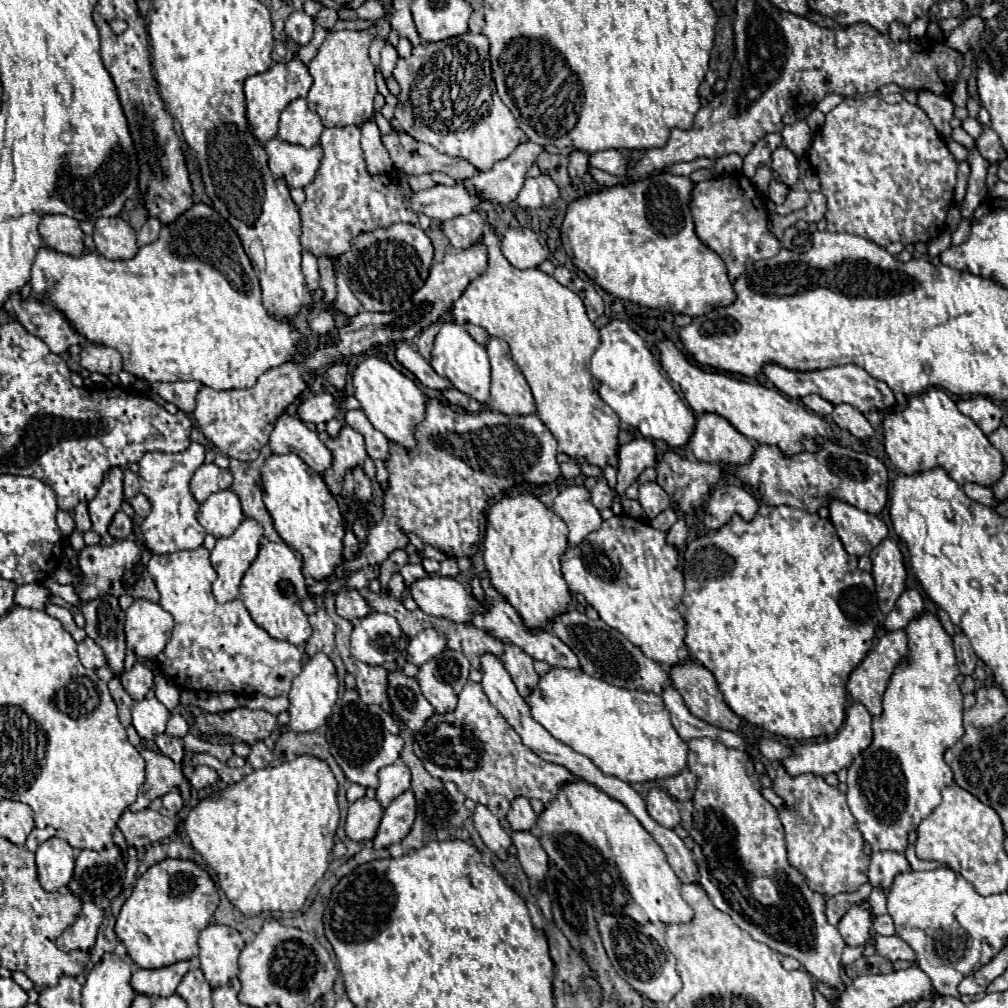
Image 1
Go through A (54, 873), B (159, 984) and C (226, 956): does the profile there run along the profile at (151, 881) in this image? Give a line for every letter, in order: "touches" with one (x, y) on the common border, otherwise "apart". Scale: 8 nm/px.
A: apart
B: touches (164, 964)
C: touches (197, 940)

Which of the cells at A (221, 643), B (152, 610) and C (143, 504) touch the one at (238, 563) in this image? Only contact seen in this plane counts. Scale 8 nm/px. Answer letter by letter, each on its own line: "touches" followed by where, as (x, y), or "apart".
A: touches (214, 580)
B: apart
C: apart

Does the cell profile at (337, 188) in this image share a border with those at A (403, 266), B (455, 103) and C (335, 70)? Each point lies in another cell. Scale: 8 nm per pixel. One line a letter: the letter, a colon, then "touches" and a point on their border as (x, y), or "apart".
A: touches (369, 231)
B: apart
C: touches (342, 125)

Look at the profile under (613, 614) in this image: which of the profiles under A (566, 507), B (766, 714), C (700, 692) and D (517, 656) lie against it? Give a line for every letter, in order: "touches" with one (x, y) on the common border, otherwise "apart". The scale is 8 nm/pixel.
A: touches (586, 536)
B: touches (682, 574)
C: touches (679, 663)
D: apart

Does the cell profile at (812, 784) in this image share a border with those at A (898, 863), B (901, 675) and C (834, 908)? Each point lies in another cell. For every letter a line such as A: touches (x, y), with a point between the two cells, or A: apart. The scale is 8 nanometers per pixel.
A: touches (867, 869)
B: touches (853, 817)
C: touches (841, 893)

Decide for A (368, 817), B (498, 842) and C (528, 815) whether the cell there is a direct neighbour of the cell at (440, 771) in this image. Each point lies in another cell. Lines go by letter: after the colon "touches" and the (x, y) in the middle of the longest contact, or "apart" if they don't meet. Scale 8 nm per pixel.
A: apart
B: touches (490, 810)
C: touches (513, 799)

